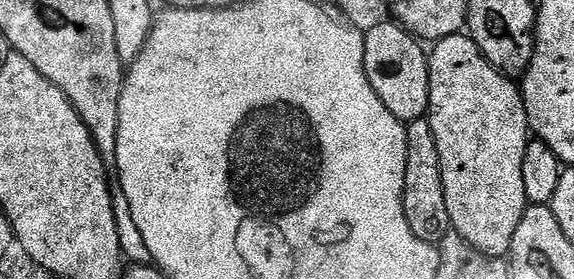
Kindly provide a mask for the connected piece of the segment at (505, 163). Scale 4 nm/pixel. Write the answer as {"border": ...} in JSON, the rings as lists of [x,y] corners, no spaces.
{"border":[[[468,35],[444,37],[428,50],[429,111],[427,124],[439,151],[450,226],[489,257],[505,257],[527,208],[523,191],[523,155],[531,140],[527,111],[518,82],[496,69]]]}

